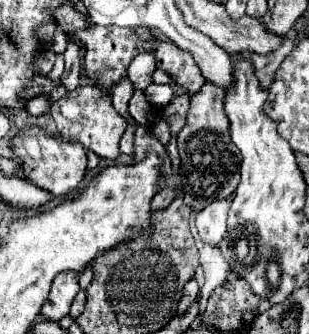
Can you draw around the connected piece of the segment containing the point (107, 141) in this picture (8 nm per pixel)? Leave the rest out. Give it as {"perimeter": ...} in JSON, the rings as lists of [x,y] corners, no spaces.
{"perimeter":[[[95,85],[77,87],[59,101],[55,101],[49,109],[51,117],[57,123],[57,131],[67,141],[79,141],[87,151],[93,151],[99,157],[105,159],[117,159],[121,155],[119,141],[127,129],[127,121],[113,109],[111,97],[105,95]]]}

